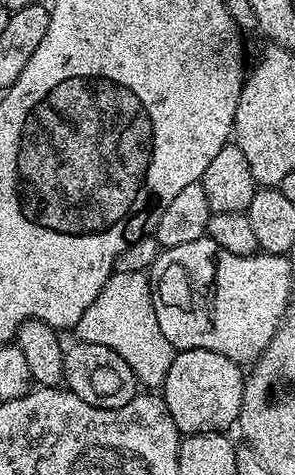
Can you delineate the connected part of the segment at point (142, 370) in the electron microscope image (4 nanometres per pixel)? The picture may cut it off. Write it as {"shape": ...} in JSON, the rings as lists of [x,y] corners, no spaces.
{"shape":[[[147,271],[111,274],[100,296],[96,296],[92,304],[88,304],[88,312],[84,312],[84,316],[78,321],[76,333],[82,337],[79,339],[85,345],[112,348],[116,356],[124,356],[124,364],[132,368],[143,387],[161,387],[162,381],[168,376],[168,368],[172,368],[176,351],[172,344],[168,344],[164,332],[160,332]]]}

